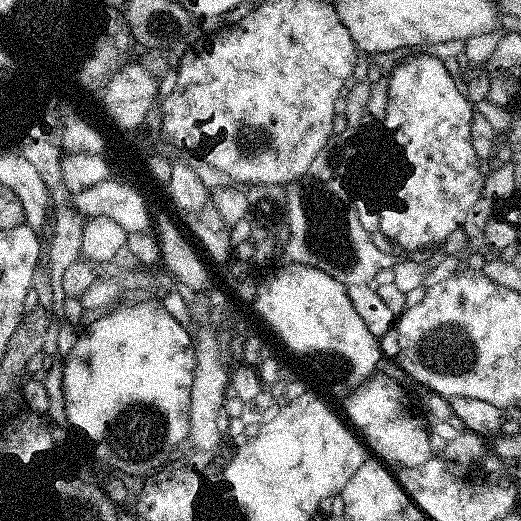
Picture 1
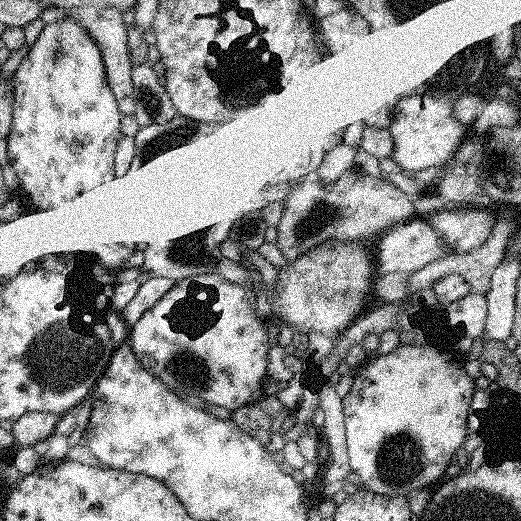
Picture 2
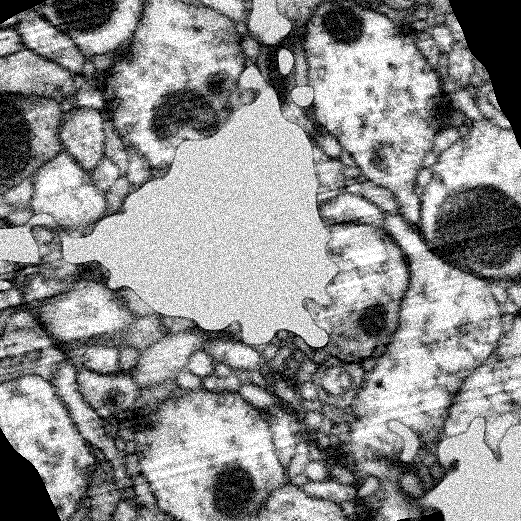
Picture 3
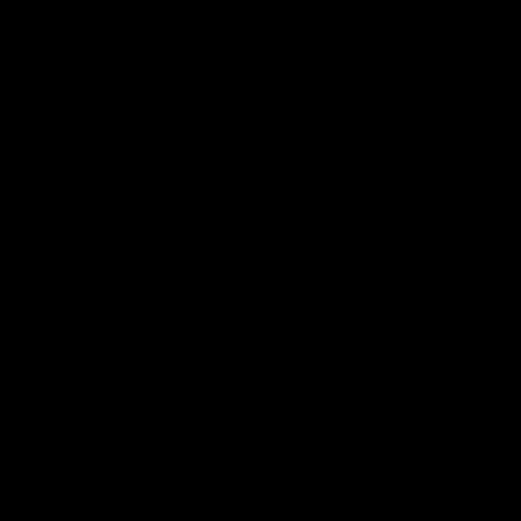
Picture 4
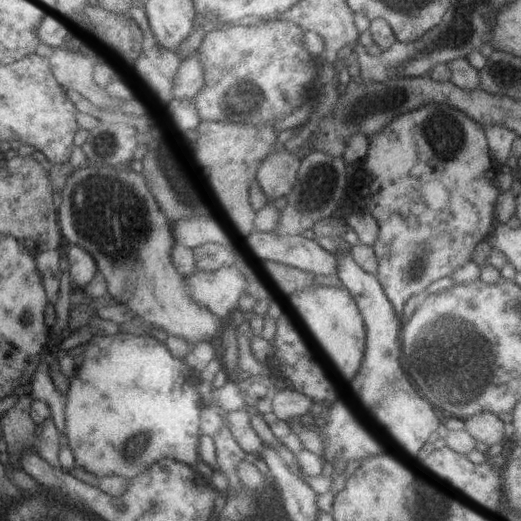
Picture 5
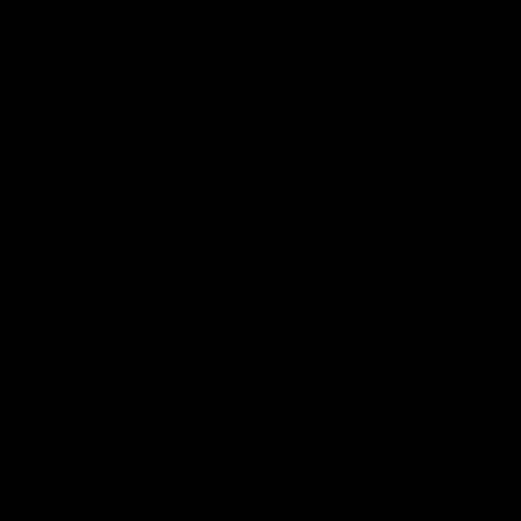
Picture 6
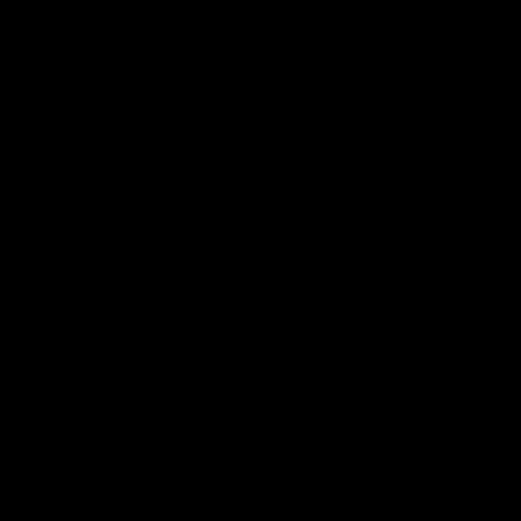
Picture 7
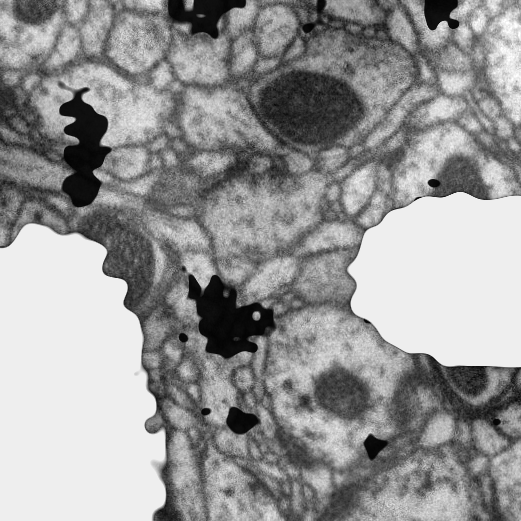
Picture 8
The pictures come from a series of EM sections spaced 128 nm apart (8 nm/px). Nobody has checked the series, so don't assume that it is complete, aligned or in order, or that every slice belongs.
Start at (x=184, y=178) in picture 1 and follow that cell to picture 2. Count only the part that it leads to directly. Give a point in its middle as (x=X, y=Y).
(x=339, y=161)

